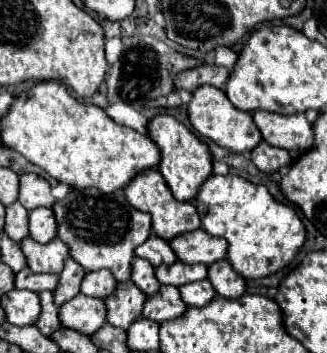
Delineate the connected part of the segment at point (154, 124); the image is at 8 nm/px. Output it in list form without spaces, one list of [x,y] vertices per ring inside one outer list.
[[[159,115],[149,121],[149,137],[159,145],[161,149],[161,163],[159,163],[159,173],[167,181],[173,197],[177,201],[193,201],[205,183],[207,177],[213,175],[213,155],[191,129],[187,129],[183,123],[179,123],[171,115]]]

